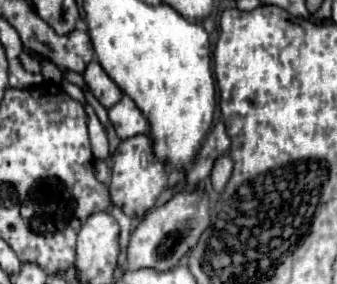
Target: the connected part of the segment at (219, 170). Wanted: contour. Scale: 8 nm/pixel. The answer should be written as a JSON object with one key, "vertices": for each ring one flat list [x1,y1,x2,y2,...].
{"vertices":[[230,156,218,158,216,164,214,164,214,168,212,168,212,174,210,174,214,190,216,190,216,192,222,192,224,186,228,184,230,176,232,176,232,158,230,158]]}

